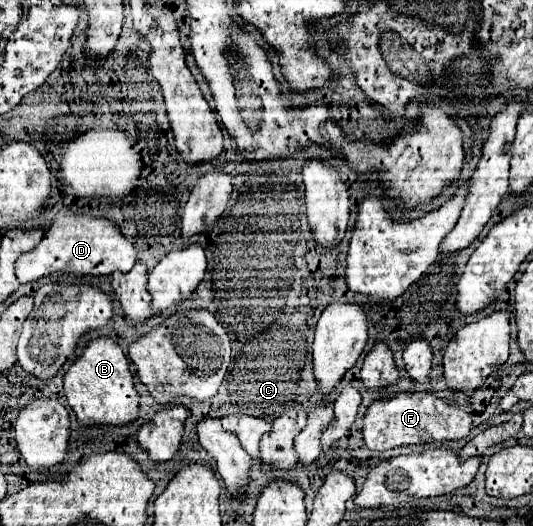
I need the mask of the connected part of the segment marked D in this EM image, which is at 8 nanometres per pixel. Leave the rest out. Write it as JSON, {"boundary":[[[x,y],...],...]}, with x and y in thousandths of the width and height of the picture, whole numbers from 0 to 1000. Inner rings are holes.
{"boundary":[[[128,390],[109,401],[98,428],[75,462],[34,489],[30,527],[38,538],[60,538],[94,519],[143,523],[206,523],[214,515],[244,515],[255,500],[255,470],[225,439],[210,416],[173,413],[146,390]]]}

